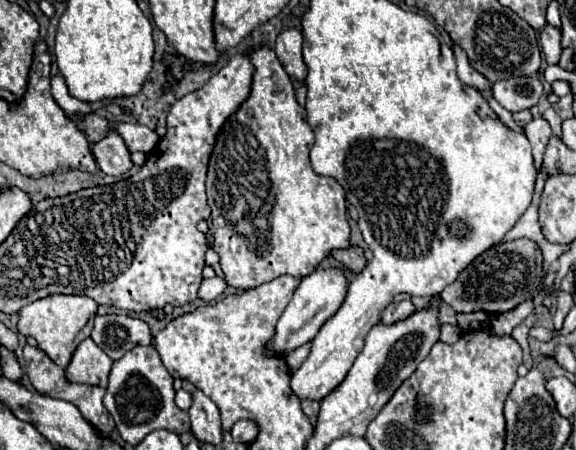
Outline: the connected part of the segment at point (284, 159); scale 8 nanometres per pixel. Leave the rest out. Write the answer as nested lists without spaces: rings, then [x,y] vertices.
[[[265,45],[251,51],[249,61],[255,67],[251,93],[217,135],[207,173],[213,249],[219,255],[225,281],[237,289],[253,289],[279,275],[307,277],[331,249],[347,249],[351,245],[345,191],[333,177],[317,175],[311,169],[309,151],[315,135],[307,123],[305,109],[295,99],[289,75],[275,51]]]

